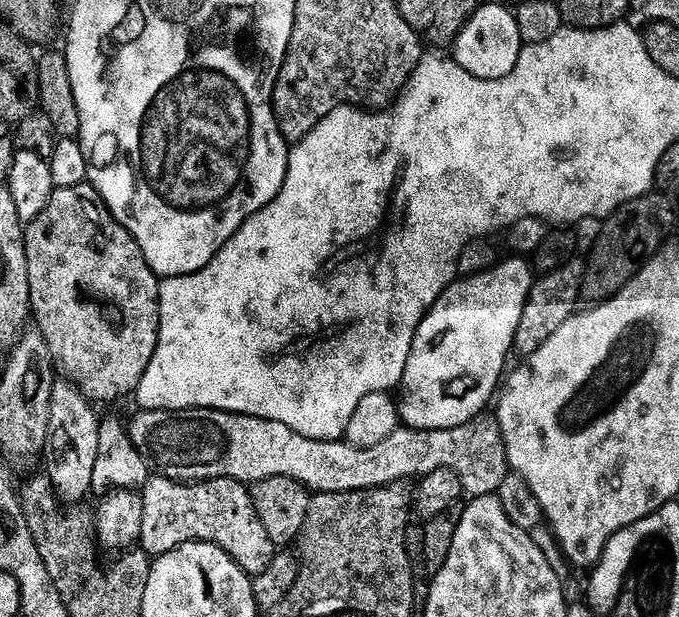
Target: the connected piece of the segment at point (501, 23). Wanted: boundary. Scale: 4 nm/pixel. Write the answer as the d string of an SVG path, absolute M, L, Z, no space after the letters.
M500 4L479 5L468 20L467 26L457 33L454 40L454 59L468 73L483 80L497 80L508 77L521 58L525 42L516 14Z

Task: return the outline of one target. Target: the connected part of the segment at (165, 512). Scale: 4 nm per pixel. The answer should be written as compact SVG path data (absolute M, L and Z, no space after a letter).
M156 474L147 481L148 489L142 492L145 504L144 521L140 540L143 551L149 557L165 556L184 544L194 544L197 536L186 534L206 534L200 536L202 544L210 544L212 534L212 480L203 482L177 482L167 480L165 476Z

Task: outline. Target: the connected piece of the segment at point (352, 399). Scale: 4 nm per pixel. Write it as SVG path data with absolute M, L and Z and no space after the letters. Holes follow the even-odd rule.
M436 54L425 55L389 112L364 116L363 107L360 106L335 108L331 116L327 116L305 140L299 141L293 147L296 149L289 160L287 157L279 194L261 212L251 216L236 231L232 241L206 267L189 276L167 277L161 283L160 313L164 316L164 330L161 334L164 335L164 341L157 346L160 356L154 354L139 388L134 393L134 400L141 404L141 409L148 412L212 409L252 415L254 418L280 422L308 439L343 441L362 400L375 392L391 393L392 387L395 384L397 387L403 381L418 326L428 311L436 307L440 295L453 283L448 276L436 276L436 268L420 268L420 272L416 272L416 264L436 264L436 260L424 260L424 256L416 256L416 252L408 256L408 252L404 252L404 244L396 240L396 236L404 236L404 228L408 228L408 224L404 224L404 212L396 208L396 192L400 192L400 184L404 184L404 172L412 172L412 168L420 172L420 164L448 164L446 122L454 120L454 98L436 98L436 90L442 88L436 84L440 59ZM412 152L416 152L420 160L412 160Z

